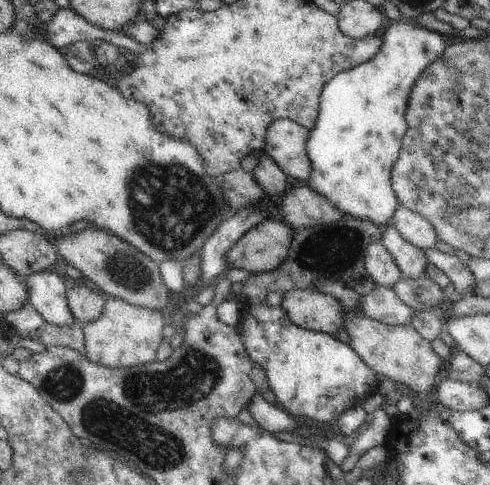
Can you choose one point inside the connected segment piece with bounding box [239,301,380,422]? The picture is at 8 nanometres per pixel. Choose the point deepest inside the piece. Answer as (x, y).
(313, 374)

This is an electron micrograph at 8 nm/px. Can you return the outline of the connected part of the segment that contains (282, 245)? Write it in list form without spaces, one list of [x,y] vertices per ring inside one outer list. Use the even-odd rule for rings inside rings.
[[[264,220],[228,250],[225,270],[240,268],[251,275],[273,271],[284,262],[295,233],[286,222]]]

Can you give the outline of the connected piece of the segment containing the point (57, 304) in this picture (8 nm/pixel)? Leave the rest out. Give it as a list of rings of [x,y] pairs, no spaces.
[[[51,269],[36,272],[23,278],[23,281],[29,301],[47,323],[58,326],[76,323],[68,308],[64,280],[56,272]]]

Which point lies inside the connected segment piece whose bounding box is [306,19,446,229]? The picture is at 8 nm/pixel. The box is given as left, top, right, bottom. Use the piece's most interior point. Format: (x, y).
(356, 139)

